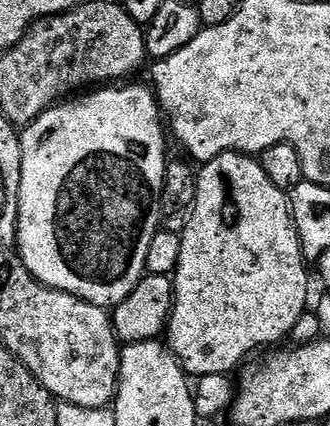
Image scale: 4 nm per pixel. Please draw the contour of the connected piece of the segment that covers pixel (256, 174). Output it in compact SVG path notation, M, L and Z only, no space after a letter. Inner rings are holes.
M225 152L225 153L224 153L224 154L222 154L222 155L221 155L221 156L217 156L217 157L216 157L216 158L215 158L215 159L213 159L213 161L212 161L212 162L208 162L208 163L206 163L206 165L204 165L204 166L203 166L203 167L202 167L202 169L200 169L200 170L199 170L199 171L198 171L198 176L199 176L199 179L198 179L198 180L197 180L197 200L196 200L196 201L195 201L195 207L194 207L194 208L193 208L193 216L189 216L189 224L188 224L188 225L187 225L187 227L185 227L185 228L184 228L184 229L183 229L183 232L182 232L182 235L181 235L181 260L177 260L177 268L176 268L176 269L175 269L175 272L174 272L174 275L173 275L173 281L174 281L174 283L175 283L175 303L174 303L174 304L173 304L173 308L172 308L172 309L171 309L171 319L169 319L169 321L168 321L168 322L167 322L167 329L166 329L166 331L165 331L165 342L166 342L166 345L167 345L167 346L168 346L168 347L169 347L169 349L170 349L170 351L171 351L171 353L172 353L172 354L174 354L174 356L175 356L175 359L176 359L176 360L178 360L178 362L179 362L179 365L180 365L180 366L182 366L182 367L183 367L183 373L184 373L184 374L186 374L186 375L188 375L188 376L194 376L194 377L195 377L195 378L196 378L196 379L200 379L200 378L203 378L203 377L205 377L205 376L217 376L217 375L218 375L218 374L223 374L223 375L230 375L230 374L231 374L231 373L232 373L232 371L231 371L231 370L235 370L235 369L237 369L237 368L238 368L238 366L239 366L239 365L241 365L241 364L242 364L242 362L243 362L243 361L245 361L245 360L246 360L246 358L247 358L247 357L249 357L249 356L250 356L250 354L251 354L251 353L253 353L253 352L254 352L254 350L255 350L255 349L257 349L257 348L258 348L258 346L271 346L271 345L272 345L272 346L271 346L271 347L274 347L274 346L275 346L275 345L276 345L276 344L279 344L279 343L275 343L275 344L274 344L274 342L279 342L279 341L281 341L281 340L282 340L282 338L283 338L283 337L284 337L284 338L285 338L285 339L286 339L286 338L287 338L287 337L288 337L288 335L290 335L290 333L291 333L291 330L292 330L292 329L293 329L293 328L294 328L294 325L295 325L295 324L297 324L297 320L300 320L300 319L301 319L301 316L302 316L302 314L303 314L303 313L305 313L305 312L307 312L307 311L308 311L308 310L309 310L309 302L308 302L308 304L307 304L307 269L309 269L309 266L308 266L308 263L307 263L307 262L306 262L306 261L305 261L305 259L304 259L304 257L303 257L303 253L302 253L302 252L301 252L301 244L300 244L300 243L299 243L299 237L298 237L298 236L297 236L297 228L296 228L296 227L295 227L295 225L294 225L294 224L293 224L293 216L292 216L292 215L291 215L291 204L290 204L290 201L289 201L289 198L288 198L288 195L287 195L287 194L286 194L286 193L285 193L285 191L283 191L283 190L282 190L282 189L281 189L281 188L277 188L277 184L273 184L273 180L269 180L269 176L265 176L265 168L261 168L261 164L260 164L260 163L259 163L259 159L258 159L258 157L255 157L255 156L252 156L252 155L250 155L250 154L238 154L238 153L237 153L237 152Z

